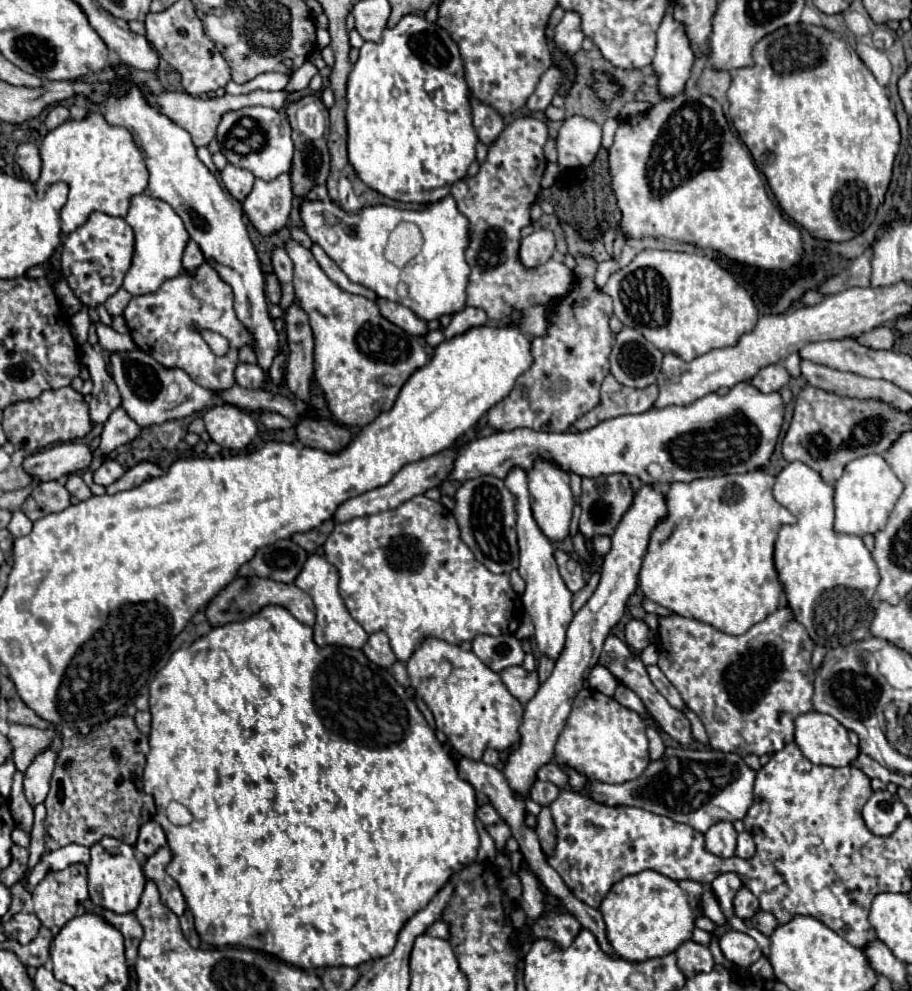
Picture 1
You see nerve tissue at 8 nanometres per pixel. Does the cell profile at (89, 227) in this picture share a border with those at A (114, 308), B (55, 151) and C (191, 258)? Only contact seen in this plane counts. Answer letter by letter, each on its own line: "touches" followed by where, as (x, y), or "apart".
A: touches (112, 294)
B: touches (90, 215)
C: apart

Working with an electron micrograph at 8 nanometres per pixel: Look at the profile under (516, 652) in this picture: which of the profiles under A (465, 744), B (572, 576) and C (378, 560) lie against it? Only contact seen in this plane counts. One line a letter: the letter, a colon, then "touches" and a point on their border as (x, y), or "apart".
A: touches (484, 663)
B: apart
C: touches (492, 635)

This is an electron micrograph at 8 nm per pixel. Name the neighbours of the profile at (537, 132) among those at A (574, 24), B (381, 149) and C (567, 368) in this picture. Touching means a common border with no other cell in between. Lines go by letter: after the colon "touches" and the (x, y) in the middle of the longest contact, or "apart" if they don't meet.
A: apart
B: touches (453, 183)
C: touches (568, 292)

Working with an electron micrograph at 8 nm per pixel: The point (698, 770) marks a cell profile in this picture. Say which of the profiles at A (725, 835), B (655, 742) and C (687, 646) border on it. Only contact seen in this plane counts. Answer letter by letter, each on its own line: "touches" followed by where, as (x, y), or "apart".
A: touches (716, 823)
B: touches (661, 755)
C: touches (727, 752)

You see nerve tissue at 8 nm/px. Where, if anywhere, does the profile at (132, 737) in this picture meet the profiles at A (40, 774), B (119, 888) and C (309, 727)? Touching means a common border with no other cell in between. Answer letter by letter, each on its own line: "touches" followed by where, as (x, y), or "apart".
A: touches (50, 777)
B: touches (113, 838)
C: touches (142, 778)

